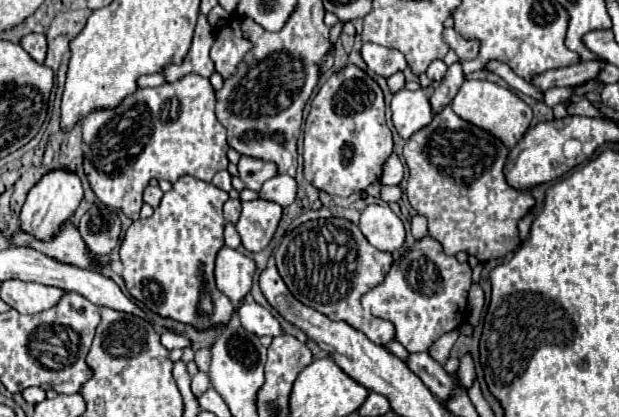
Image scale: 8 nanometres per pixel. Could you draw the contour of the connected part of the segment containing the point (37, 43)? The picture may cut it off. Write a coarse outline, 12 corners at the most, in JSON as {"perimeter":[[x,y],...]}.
{"perimeter":[[28,33],[22,49],[38,63],[46,57],[46,37]]}

